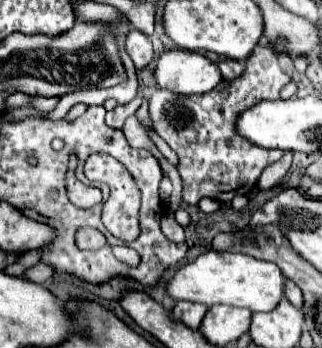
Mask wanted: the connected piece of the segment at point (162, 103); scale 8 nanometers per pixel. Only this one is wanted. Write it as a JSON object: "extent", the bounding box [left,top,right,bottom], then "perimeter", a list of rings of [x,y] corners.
{"extent":[148,44,290,206],"perimeter":[[[256,44],[246,58],[246,72],[232,82],[220,82],[206,94],[174,96],[172,92],[156,90],[150,96],[148,112],[154,130],[178,154],[182,200],[186,204],[196,206],[204,196],[228,204],[236,192],[242,190],[242,186],[256,184],[262,170],[284,156],[282,150],[266,150],[240,140],[240,136],[234,132],[234,120],[238,118],[238,112],[250,108],[250,104],[256,104],[258,100],[278,100],[278,92],[288,82],[290,76],[282,72],[274,50]]]}

